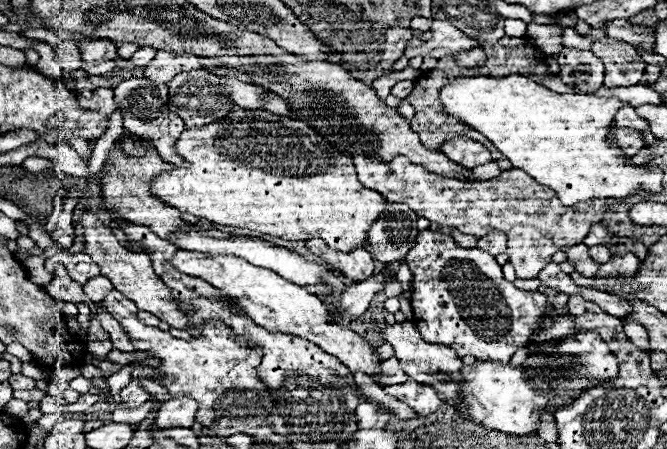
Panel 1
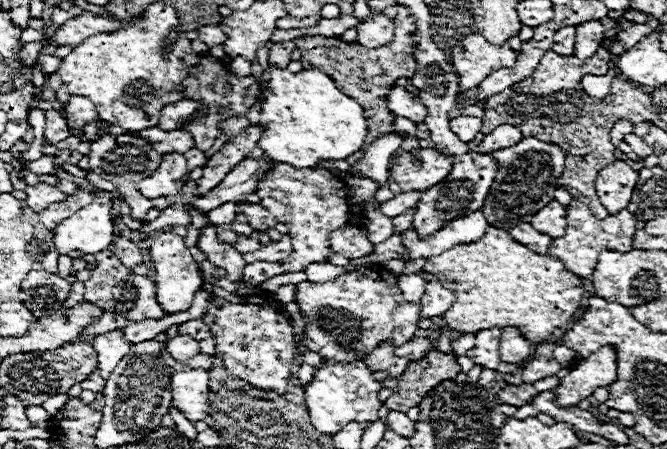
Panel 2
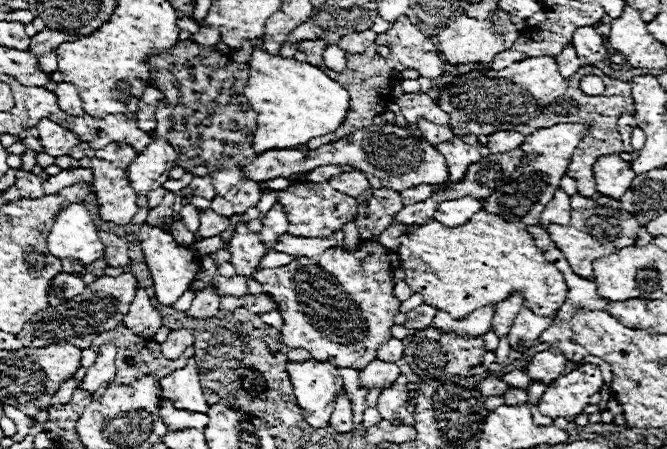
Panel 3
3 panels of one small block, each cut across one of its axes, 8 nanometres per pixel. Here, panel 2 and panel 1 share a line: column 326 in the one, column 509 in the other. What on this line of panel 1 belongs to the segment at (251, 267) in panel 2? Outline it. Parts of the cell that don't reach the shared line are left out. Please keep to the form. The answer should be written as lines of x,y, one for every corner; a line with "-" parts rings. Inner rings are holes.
358,156
356,170
366,188
380,192
388,202
408,204
418,216
440,224
440,232
444,234
450,234
448,228
458,228
462,234
472,234
476,238
494,230
506,232
506,254
510,256
510,264
516,268
518,278
536,278
558,250
580,244
590,226
602,220
606,206
606,200
590,200
582,206
564,206
556,192
536,184
536,180
518,168
476,184
436,176
420,164
410,164
404,156
396,156
390,162

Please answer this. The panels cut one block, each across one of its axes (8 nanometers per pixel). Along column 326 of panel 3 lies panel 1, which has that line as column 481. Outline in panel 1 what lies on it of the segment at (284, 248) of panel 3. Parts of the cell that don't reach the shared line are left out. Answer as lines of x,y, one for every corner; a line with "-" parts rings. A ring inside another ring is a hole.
490,232
486,236
482,236
478,240
478,248
498,256
498,254
504,254
506,252
506,246
508,246
508,238
502,234
502,232

